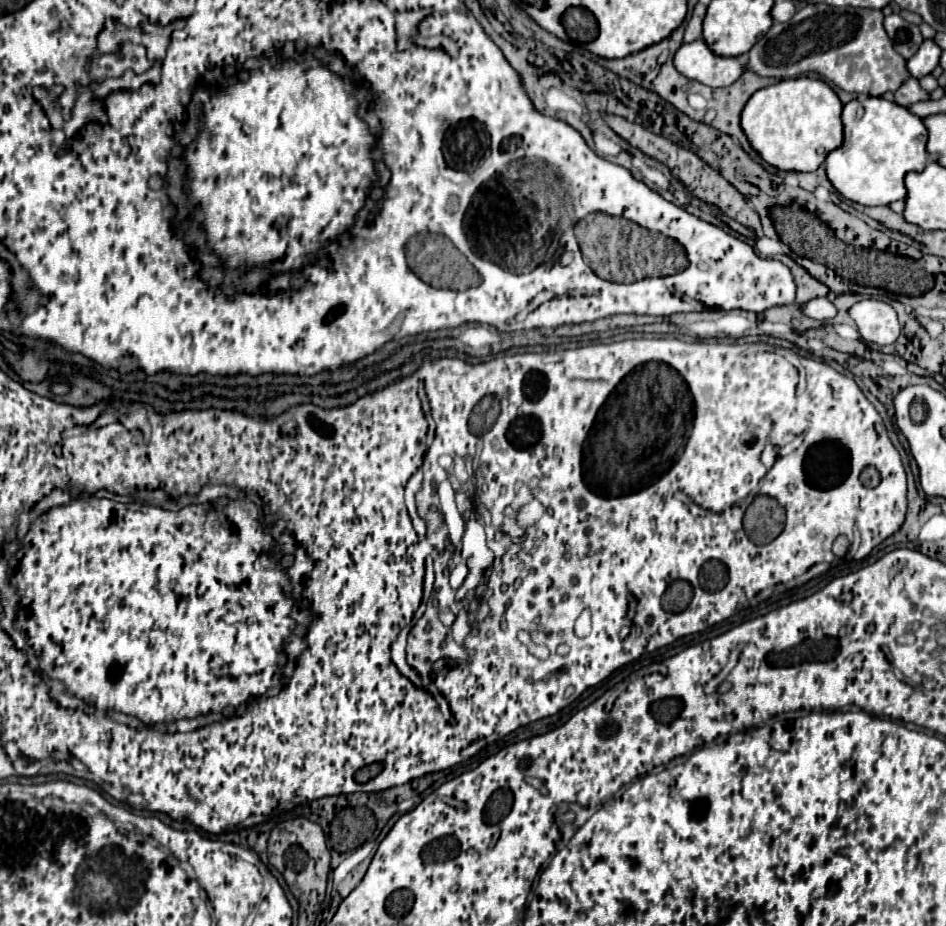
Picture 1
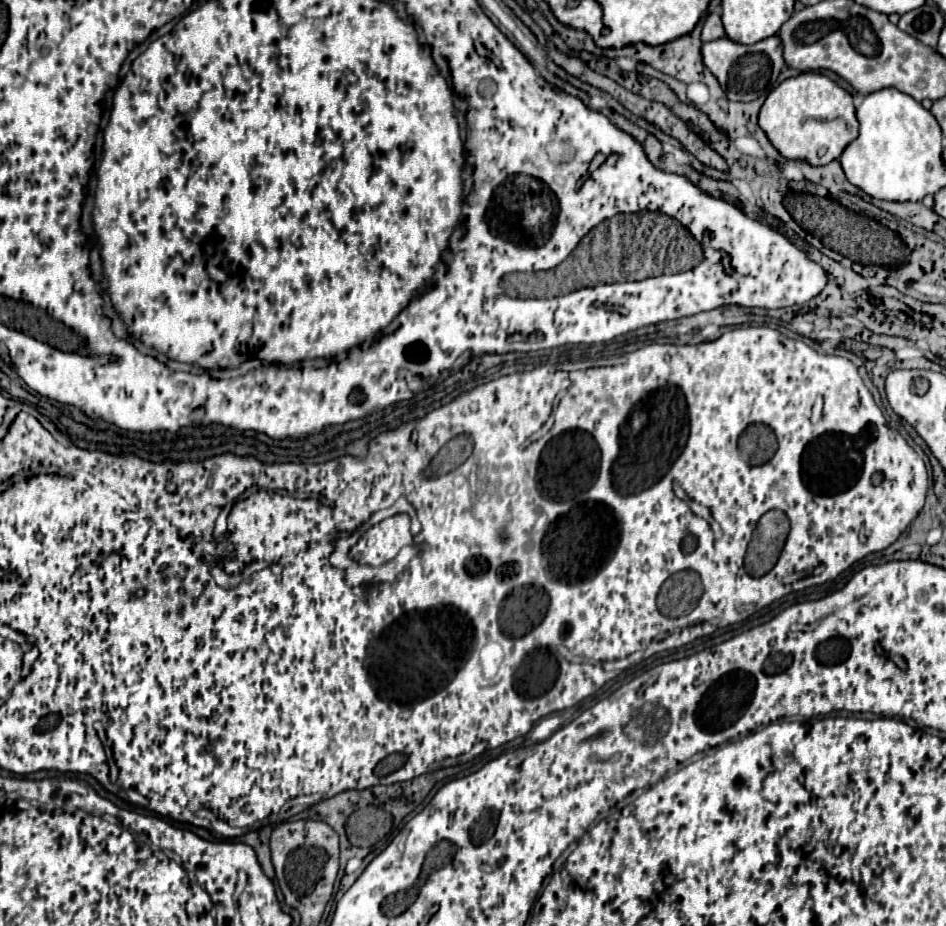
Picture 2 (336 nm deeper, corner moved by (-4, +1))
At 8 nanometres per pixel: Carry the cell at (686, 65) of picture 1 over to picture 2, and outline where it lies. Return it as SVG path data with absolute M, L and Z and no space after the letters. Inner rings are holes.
M777 36L765 38L751 46L735 44L729 38L711 40L701 46L701 56L703 56L703 64L719 80L727 98L735 100L735 102L757 100L767 88L771 88L775 84L781 68L785 66L783 54L781 54L781 40Z

